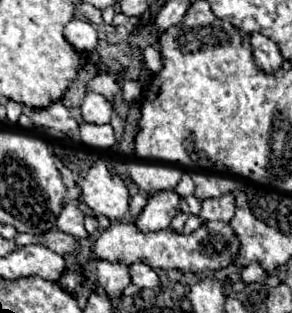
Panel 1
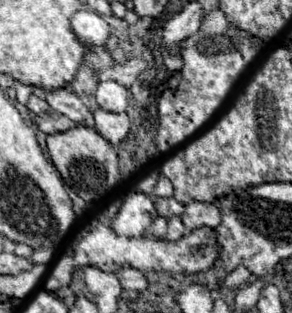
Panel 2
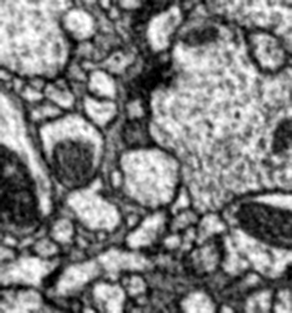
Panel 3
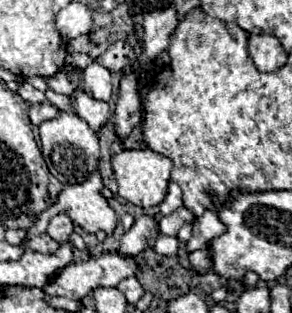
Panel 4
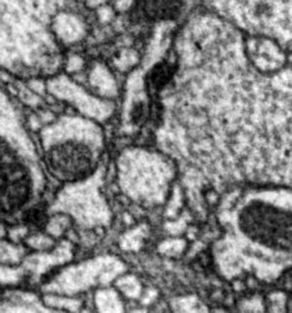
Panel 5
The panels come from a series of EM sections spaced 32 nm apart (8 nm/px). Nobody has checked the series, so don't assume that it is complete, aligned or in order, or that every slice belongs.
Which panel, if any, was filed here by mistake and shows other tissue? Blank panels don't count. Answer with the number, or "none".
none

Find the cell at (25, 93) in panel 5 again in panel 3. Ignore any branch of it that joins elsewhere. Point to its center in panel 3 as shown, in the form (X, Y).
(31, 96)

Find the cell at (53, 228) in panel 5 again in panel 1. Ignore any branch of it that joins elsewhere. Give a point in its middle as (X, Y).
(72, 221)

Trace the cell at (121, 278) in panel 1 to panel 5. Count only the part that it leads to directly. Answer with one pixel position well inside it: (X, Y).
(110, 307)

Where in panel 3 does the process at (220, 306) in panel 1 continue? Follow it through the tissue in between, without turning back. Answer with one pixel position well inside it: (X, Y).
(201, 310)

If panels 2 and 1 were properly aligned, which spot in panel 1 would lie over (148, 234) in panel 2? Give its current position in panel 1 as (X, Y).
(163, 233)

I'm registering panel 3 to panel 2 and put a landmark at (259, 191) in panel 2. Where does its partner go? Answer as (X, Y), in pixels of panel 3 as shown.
(260, 199)

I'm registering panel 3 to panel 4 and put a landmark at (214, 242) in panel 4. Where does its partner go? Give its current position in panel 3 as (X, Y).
(216, 242)

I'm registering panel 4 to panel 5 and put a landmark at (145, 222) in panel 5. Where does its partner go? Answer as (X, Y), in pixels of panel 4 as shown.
(143, 223)

